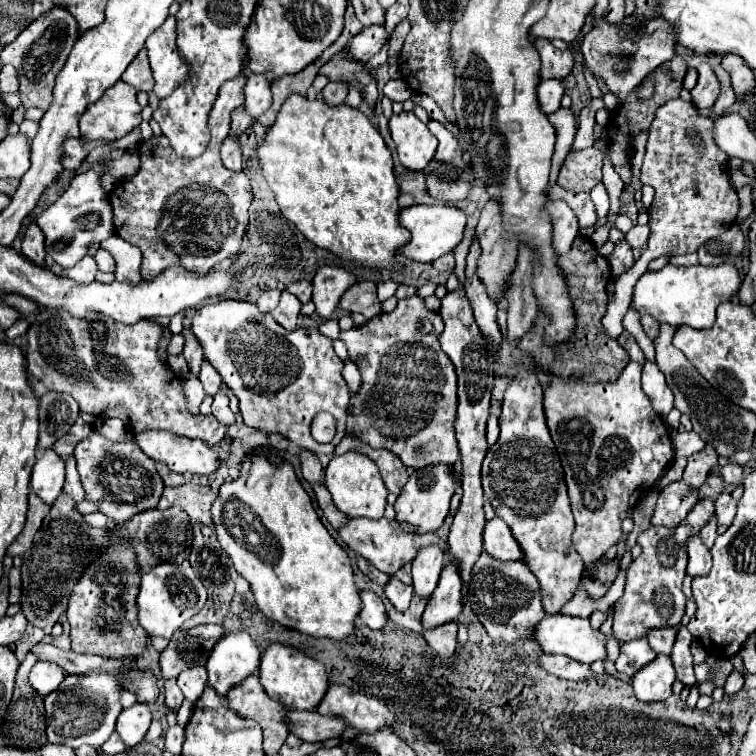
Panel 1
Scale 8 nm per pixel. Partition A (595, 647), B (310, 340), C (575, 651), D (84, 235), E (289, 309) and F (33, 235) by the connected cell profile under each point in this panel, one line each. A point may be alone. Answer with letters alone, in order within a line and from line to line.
A C
B
D
E
F

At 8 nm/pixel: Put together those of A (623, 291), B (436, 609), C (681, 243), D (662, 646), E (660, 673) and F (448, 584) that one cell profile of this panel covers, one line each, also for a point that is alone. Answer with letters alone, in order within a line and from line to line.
A C
B F
D
E

